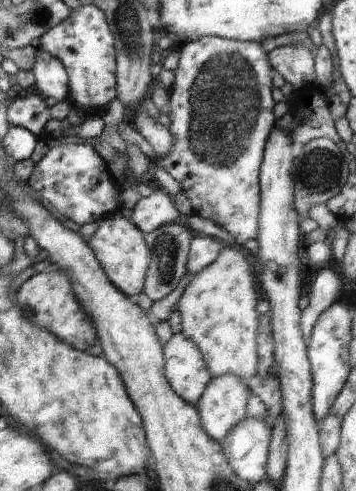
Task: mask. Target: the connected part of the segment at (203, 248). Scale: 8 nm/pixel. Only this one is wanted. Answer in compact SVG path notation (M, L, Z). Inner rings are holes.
M195 233L188 252L187 273L197 274L209 264L213 264L223 245L217 238Z

